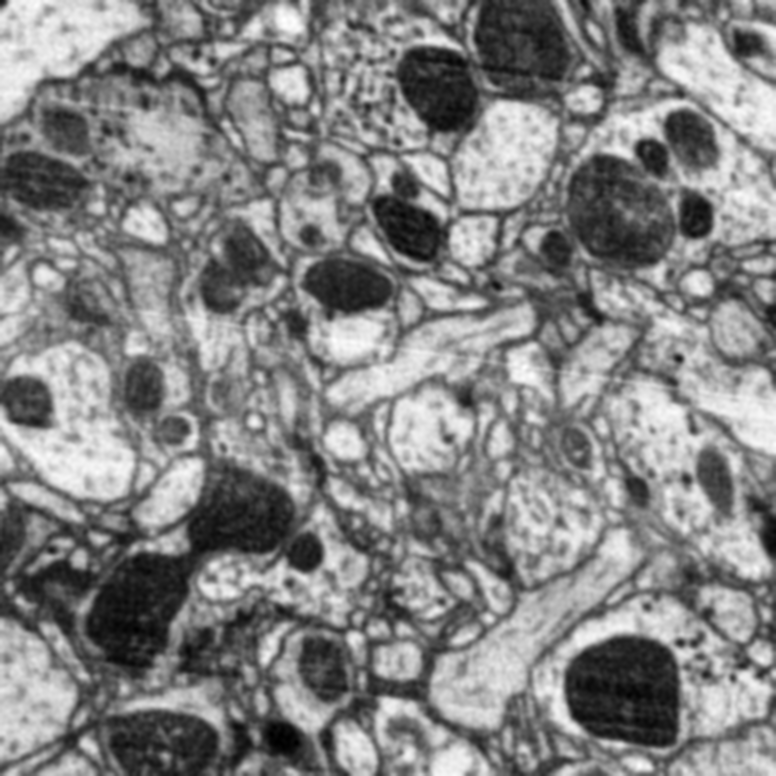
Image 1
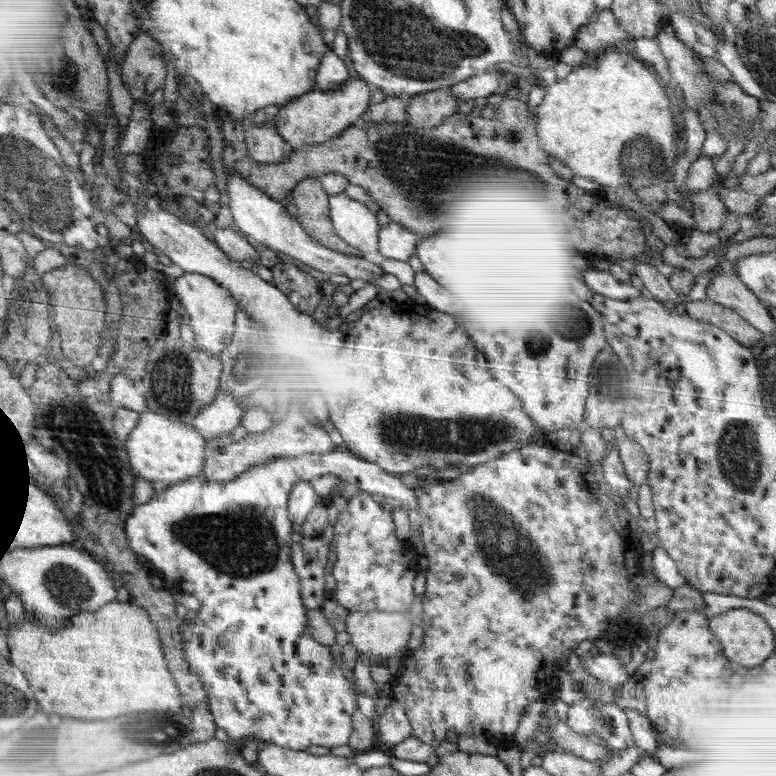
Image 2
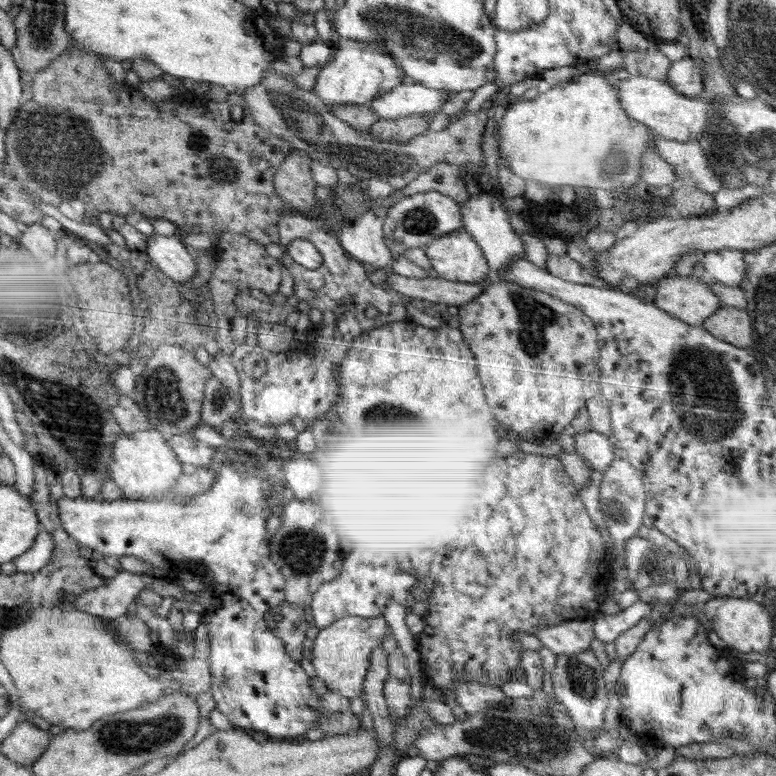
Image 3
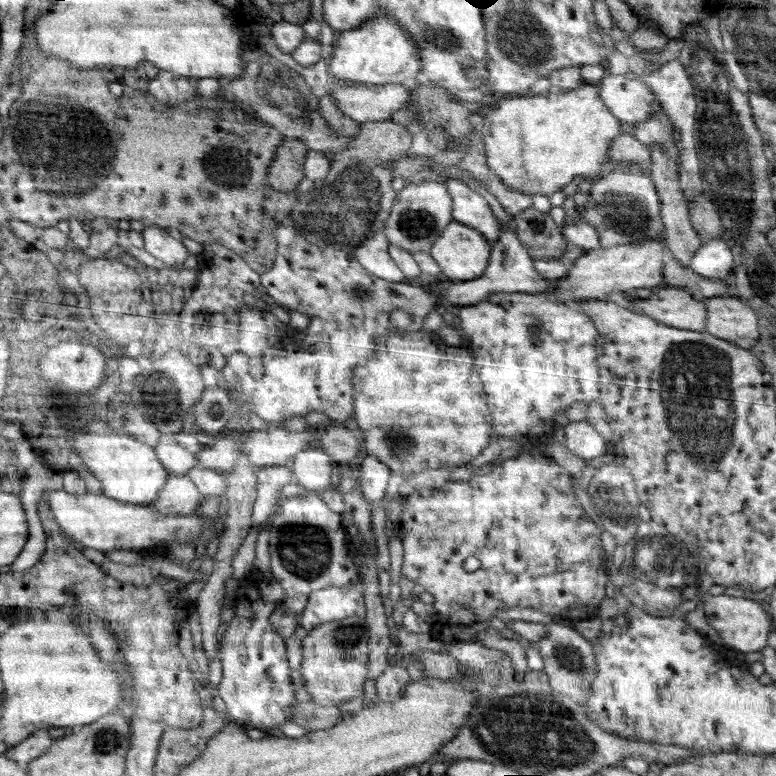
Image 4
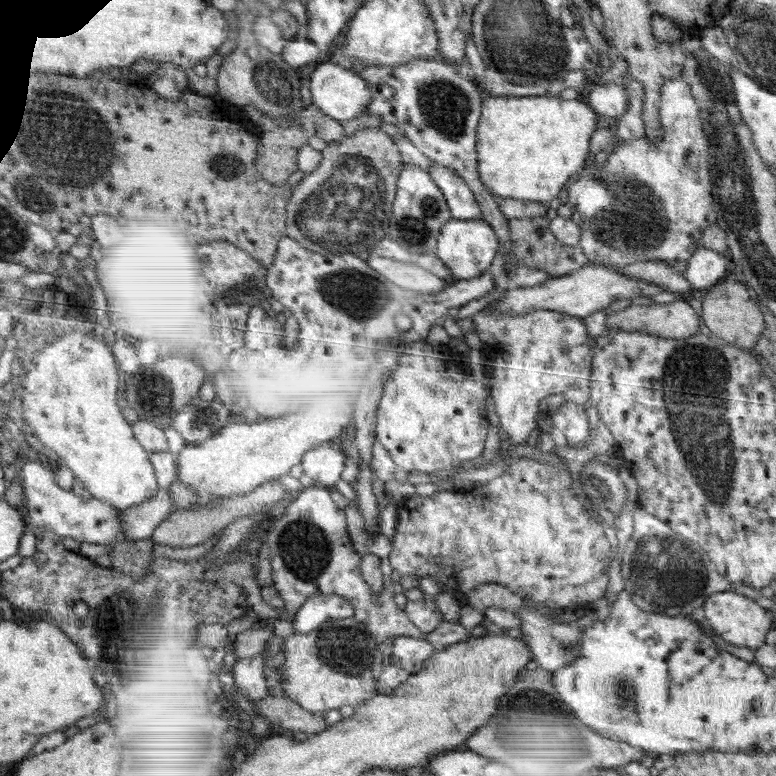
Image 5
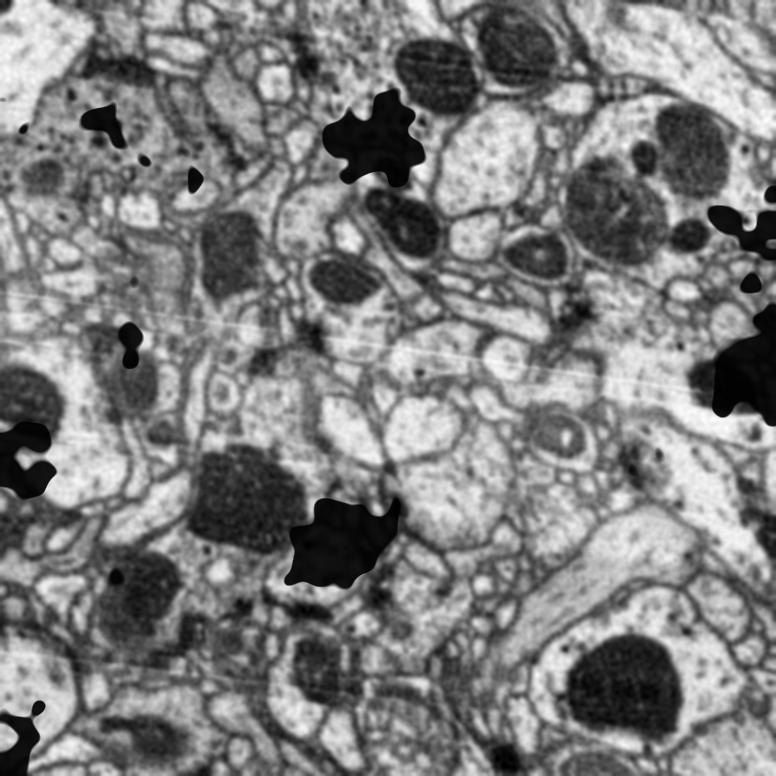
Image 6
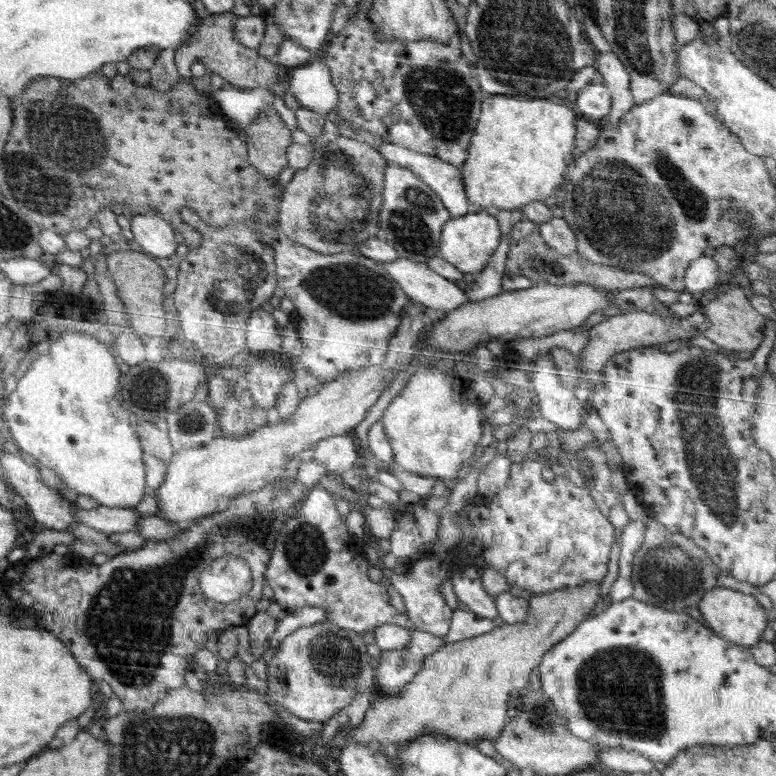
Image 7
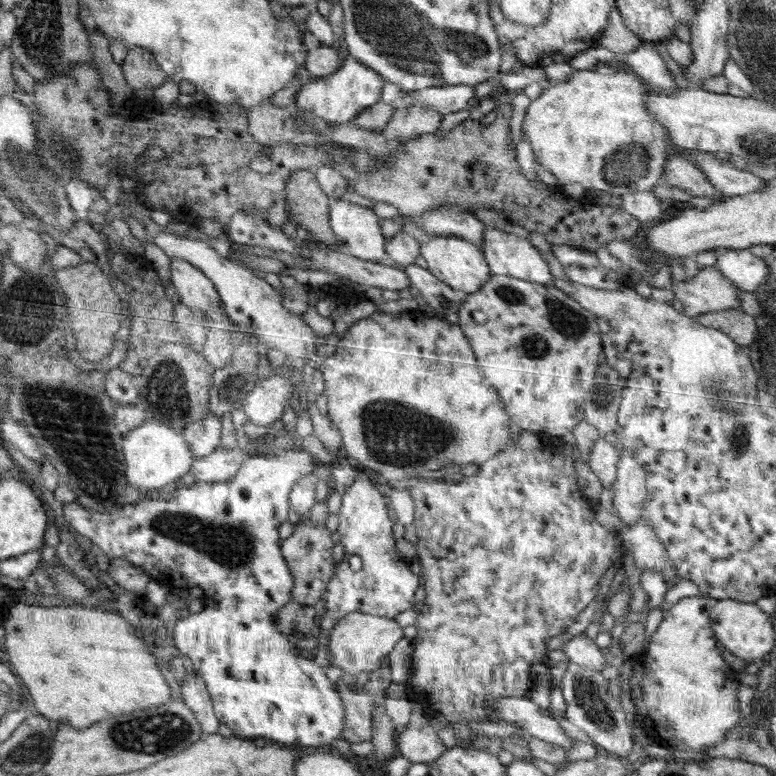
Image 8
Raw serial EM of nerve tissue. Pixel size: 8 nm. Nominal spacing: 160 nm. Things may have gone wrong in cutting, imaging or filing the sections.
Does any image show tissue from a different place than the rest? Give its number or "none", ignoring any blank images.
none

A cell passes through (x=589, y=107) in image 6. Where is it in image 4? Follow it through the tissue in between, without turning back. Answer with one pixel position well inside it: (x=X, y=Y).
(x=631, y=101)

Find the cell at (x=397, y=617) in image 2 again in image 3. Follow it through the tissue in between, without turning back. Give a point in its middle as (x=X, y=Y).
(x=342, y=652)

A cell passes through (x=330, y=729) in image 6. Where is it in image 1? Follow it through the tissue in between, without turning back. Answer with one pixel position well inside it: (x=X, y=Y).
(x=352, y=751)

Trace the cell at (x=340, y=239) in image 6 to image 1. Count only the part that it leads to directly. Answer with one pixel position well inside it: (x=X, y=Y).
(x=365, y=242)

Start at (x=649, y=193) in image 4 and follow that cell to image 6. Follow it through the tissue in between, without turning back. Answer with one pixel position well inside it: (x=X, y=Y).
(x=655, y=187)

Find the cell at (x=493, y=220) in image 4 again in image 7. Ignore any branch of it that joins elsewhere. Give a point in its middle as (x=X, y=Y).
(x=445, y=178)

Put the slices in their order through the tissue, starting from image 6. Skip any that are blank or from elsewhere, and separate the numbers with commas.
6, 1, 7, 5, 4, 3, 8, 2

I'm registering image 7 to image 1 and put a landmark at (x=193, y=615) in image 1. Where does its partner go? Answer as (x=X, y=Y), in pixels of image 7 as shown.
(x=193, y=615)

